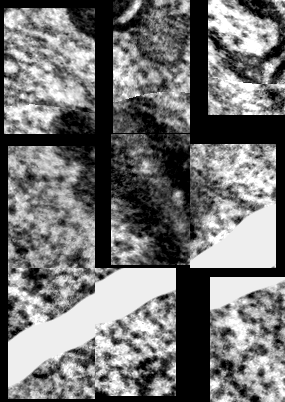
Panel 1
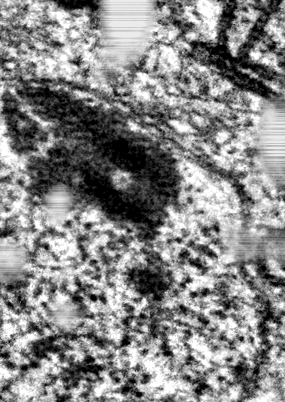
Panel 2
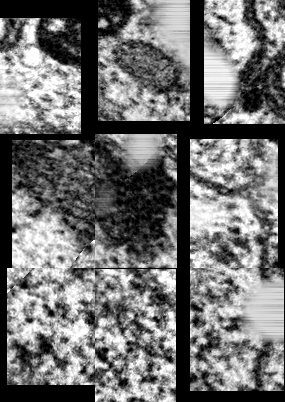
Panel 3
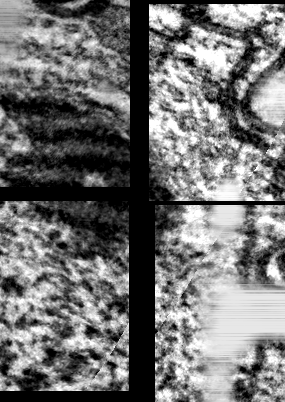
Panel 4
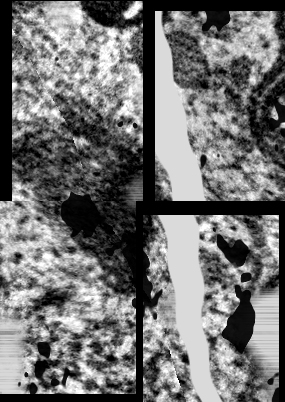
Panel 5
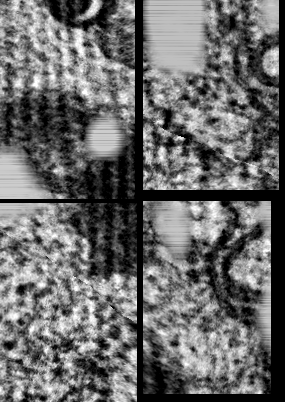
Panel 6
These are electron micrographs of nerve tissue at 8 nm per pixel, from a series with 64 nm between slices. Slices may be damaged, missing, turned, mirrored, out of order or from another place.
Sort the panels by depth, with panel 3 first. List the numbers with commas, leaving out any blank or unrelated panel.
3, 5, 6, 1, 4, 2

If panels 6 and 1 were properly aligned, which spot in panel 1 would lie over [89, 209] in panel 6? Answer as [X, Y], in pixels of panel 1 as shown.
[141, 211]

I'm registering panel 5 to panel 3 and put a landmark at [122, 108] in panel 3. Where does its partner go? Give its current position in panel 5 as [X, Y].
[127, 111]

